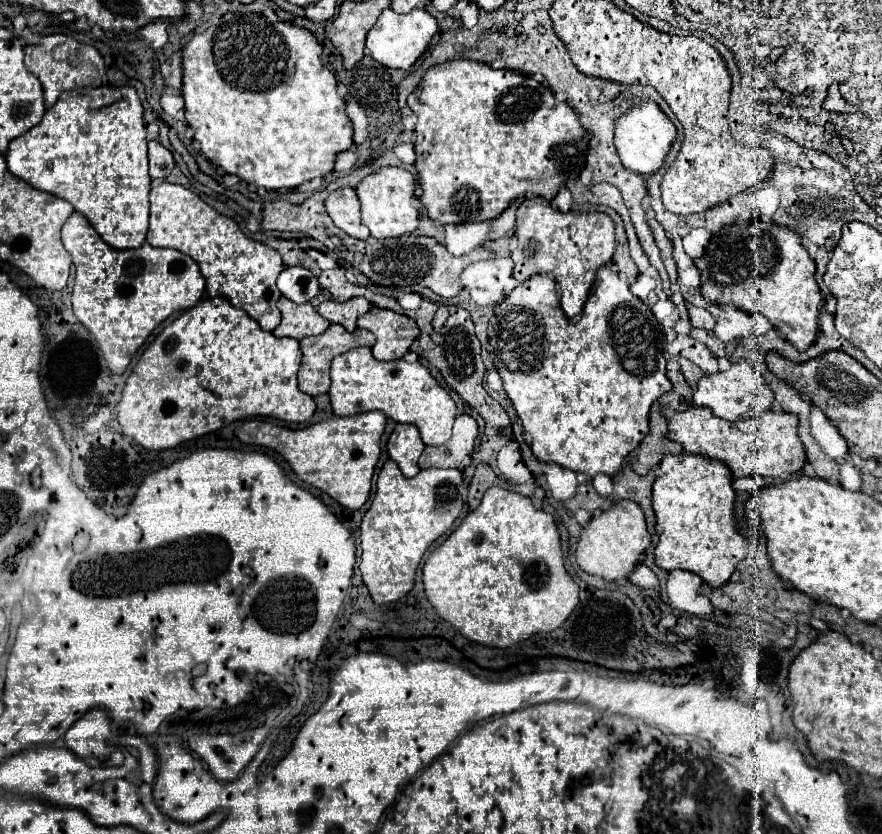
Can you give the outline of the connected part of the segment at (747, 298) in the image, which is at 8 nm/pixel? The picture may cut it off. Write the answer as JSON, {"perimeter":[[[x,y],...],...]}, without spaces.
{"perimeter":[[[753,220],[745,228],[741,228],[739,224],[729,224],[719,234],[711,236],[703,254],[695,258],[695,266],[701,272],[701,294],[705,300],[715,304],[733,304],[739,310],[751,314],[763,314],[799,352],[807,350],[817,338],[817,306],[823,300],[823,296],[813,276],[815,262],[809,258],[801,236],[789,226],[767,224],[763,220]]]}

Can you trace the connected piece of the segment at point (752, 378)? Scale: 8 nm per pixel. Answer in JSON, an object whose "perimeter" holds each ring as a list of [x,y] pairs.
{"perimeter":[[[739,360],[735,362],[727,372],[717,372],[711,376],[703,376],[697,382],[697,392],[693,396],[693,402],[697,406],[707,406],[713,410],[715,416],[725,418],[725,420],[741,420],[745,416],[751,414],[761,414],[763,410],[771,408],[773,402],[773,390],[769,388],[769,384],[765,382],[765,378],[747,362],[747,360]]]}

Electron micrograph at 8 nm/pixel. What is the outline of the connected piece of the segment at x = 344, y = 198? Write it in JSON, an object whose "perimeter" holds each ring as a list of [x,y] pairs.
{"perimeter":[[[351,186],[337,188],[333,194],[329,194],[329,198],[325,200],[325,210],[331,216],[333,224],[345,234],[361,240],[369,238],[369,230],[361,224],[359,198]]]}

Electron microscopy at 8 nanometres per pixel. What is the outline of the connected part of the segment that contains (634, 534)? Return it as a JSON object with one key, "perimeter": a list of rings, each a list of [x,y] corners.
{"perimeter":[[[619,500],[611,508],[595,514],[581,530],[575,560],[581,570],[587,574],[601,576],[605,580],[625,580],[635,564],[641,562],[645,548],[649,546],[651,536],[645,526],[645,516],[633,500]]]}

